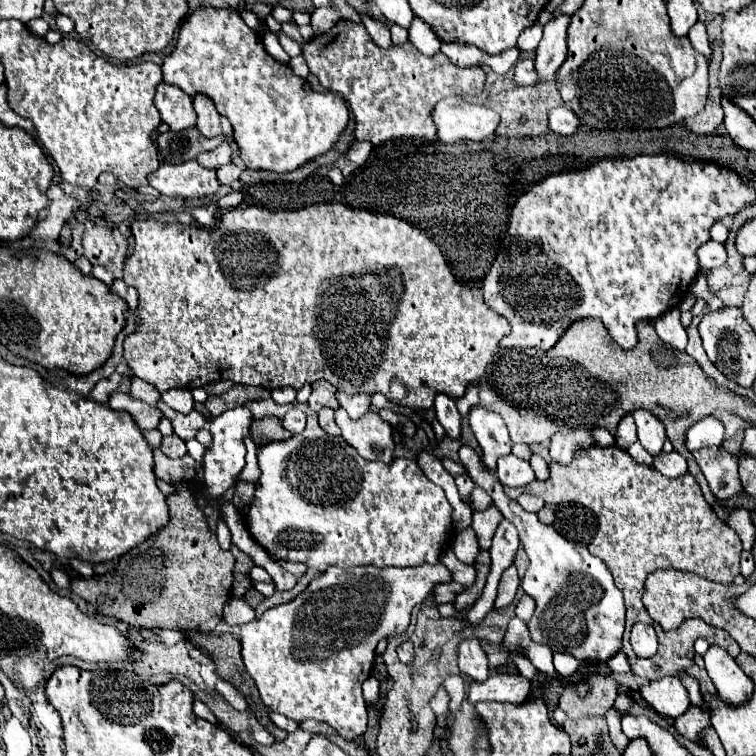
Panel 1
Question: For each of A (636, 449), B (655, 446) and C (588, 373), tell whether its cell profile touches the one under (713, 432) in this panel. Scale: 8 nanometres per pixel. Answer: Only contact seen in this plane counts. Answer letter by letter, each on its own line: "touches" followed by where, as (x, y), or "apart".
A: apart
B: apart
C: touches (691, 426)

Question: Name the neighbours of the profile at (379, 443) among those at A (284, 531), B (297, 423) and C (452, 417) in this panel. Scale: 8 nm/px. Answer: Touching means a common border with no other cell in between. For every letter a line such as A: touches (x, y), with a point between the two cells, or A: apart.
A: touches (363, 456)
B: apart
C: apart

